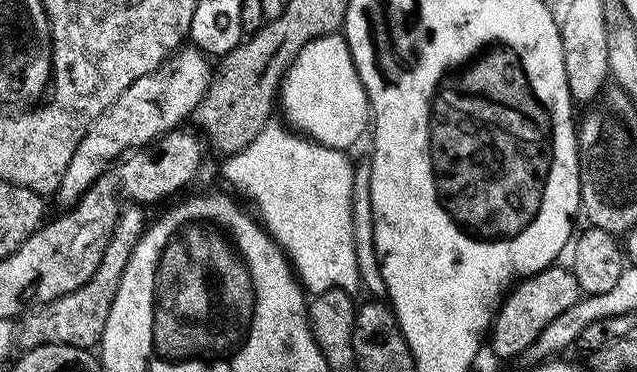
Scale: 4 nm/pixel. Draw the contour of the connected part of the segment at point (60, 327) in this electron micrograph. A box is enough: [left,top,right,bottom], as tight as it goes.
[19,206,147,349]

